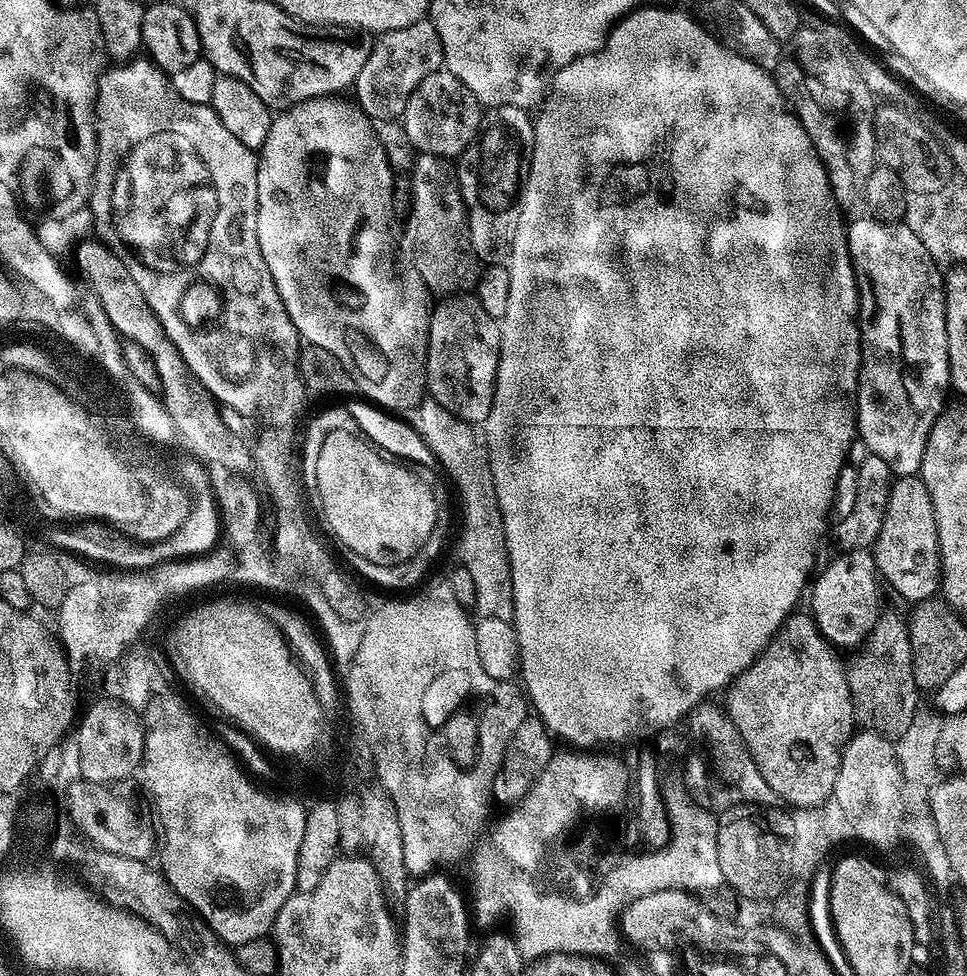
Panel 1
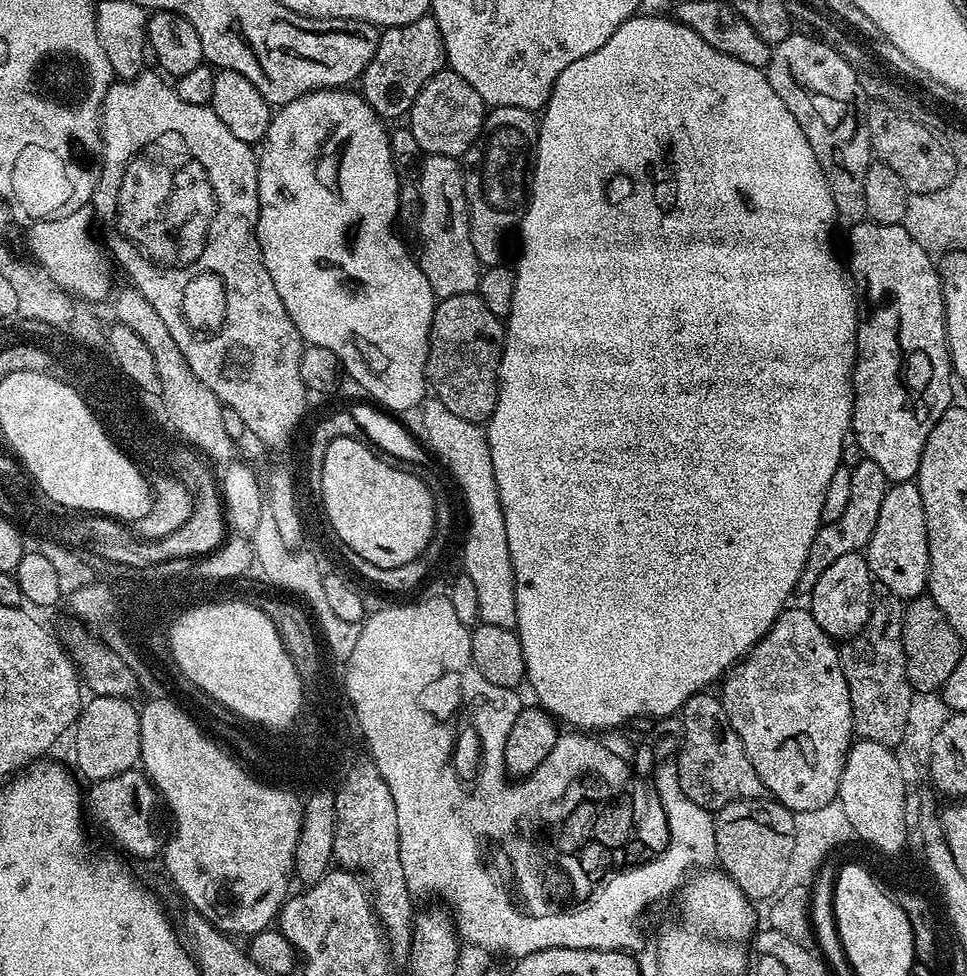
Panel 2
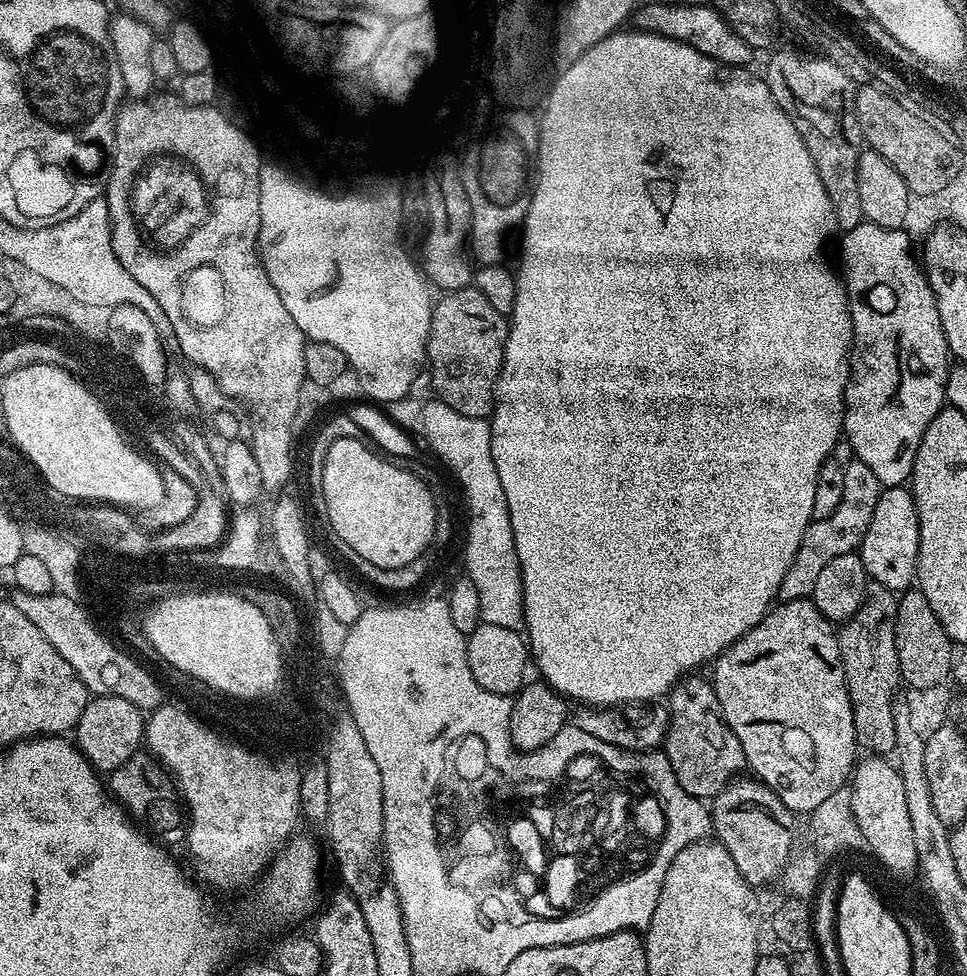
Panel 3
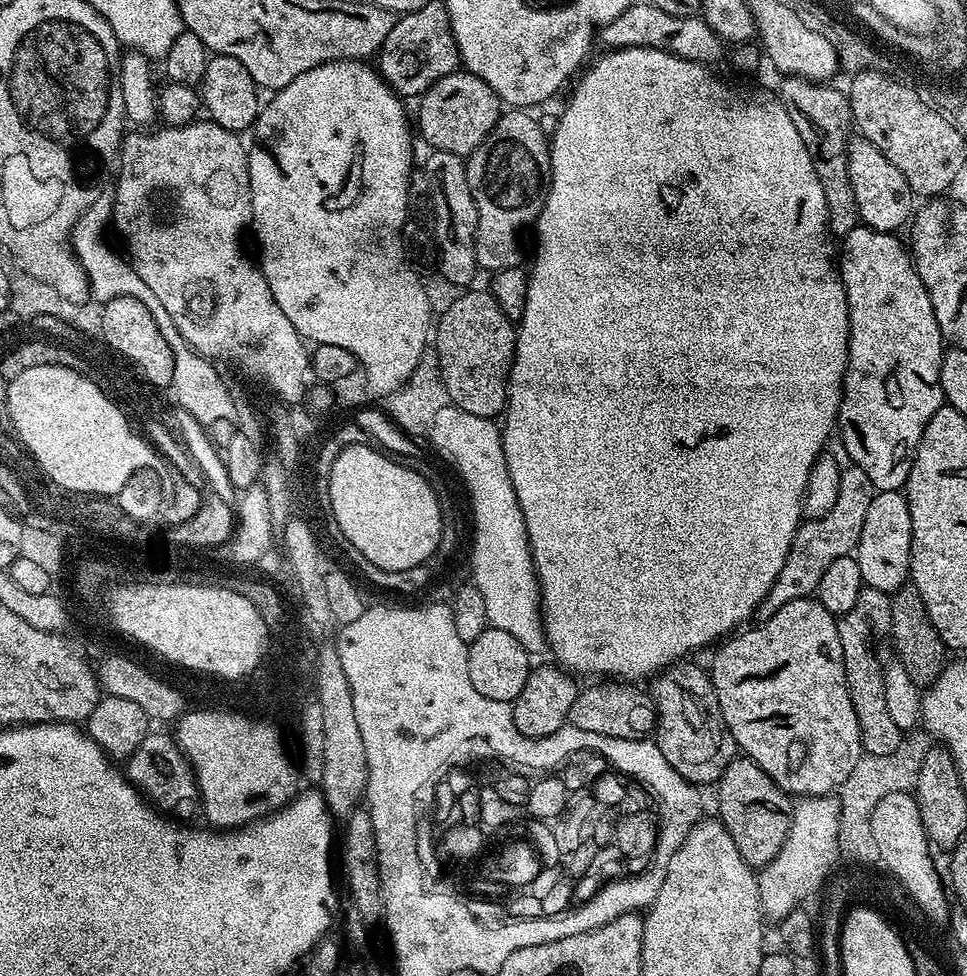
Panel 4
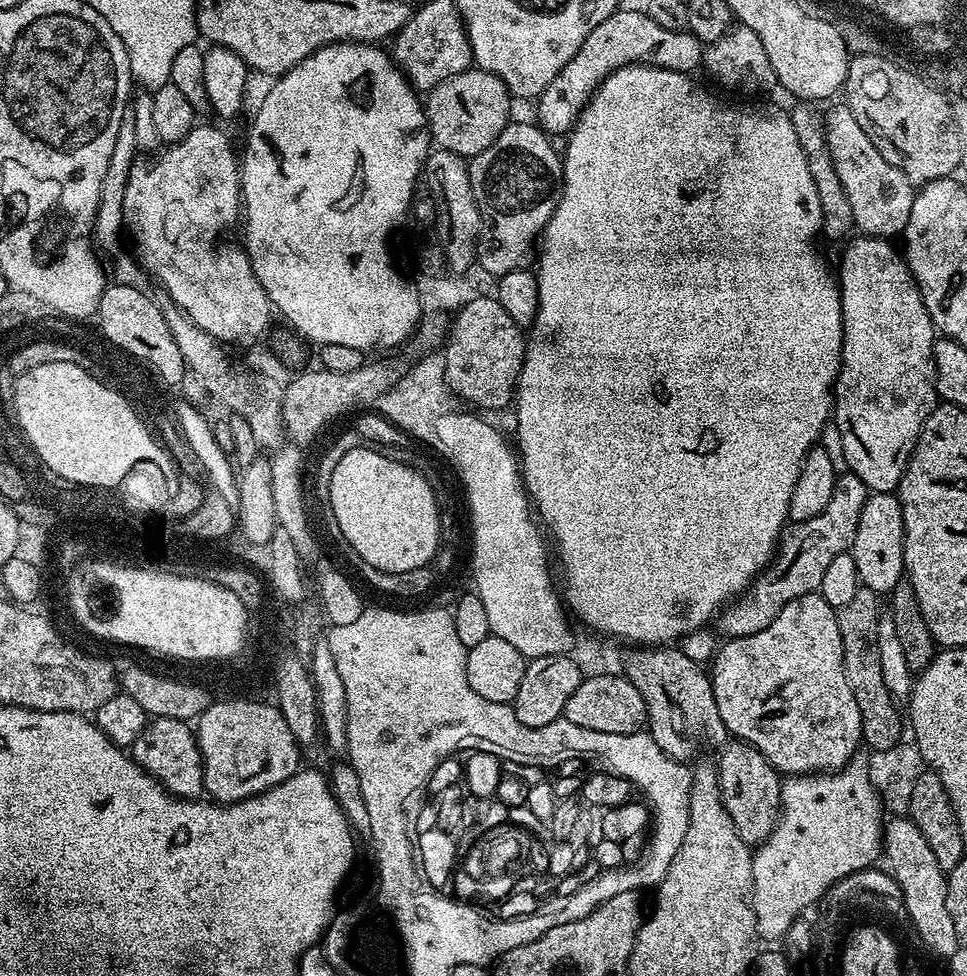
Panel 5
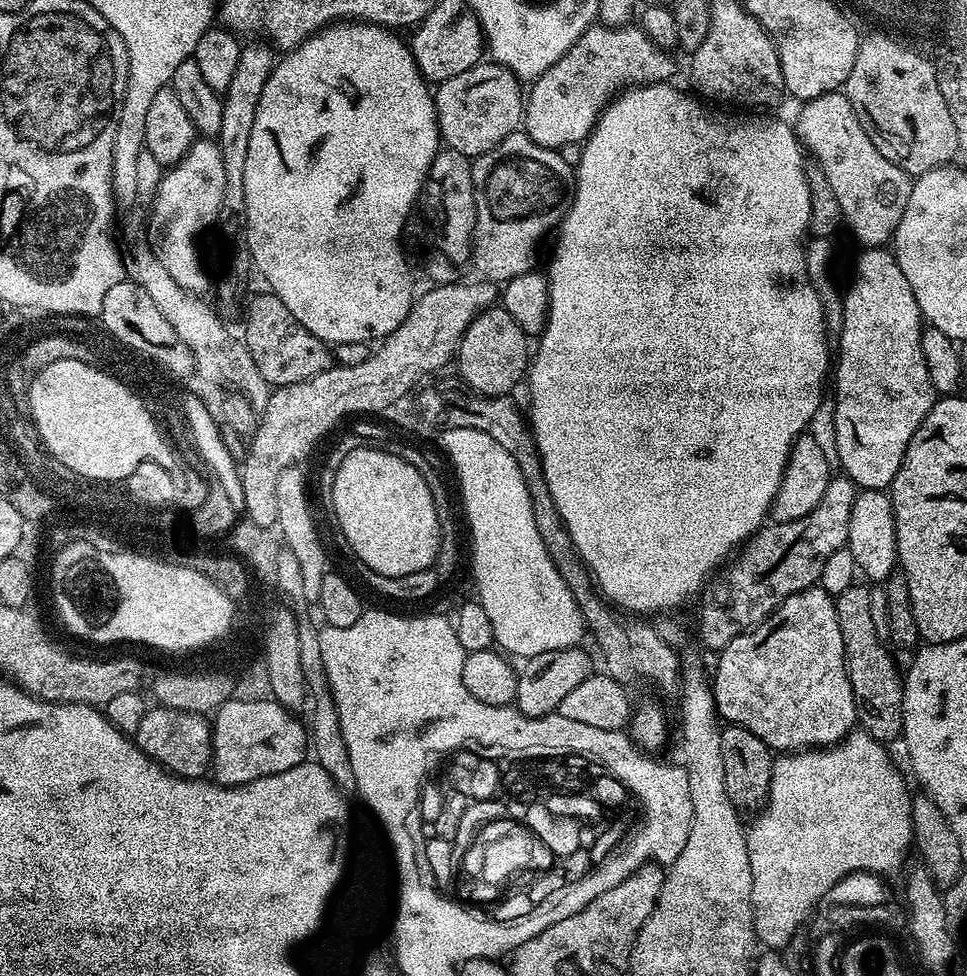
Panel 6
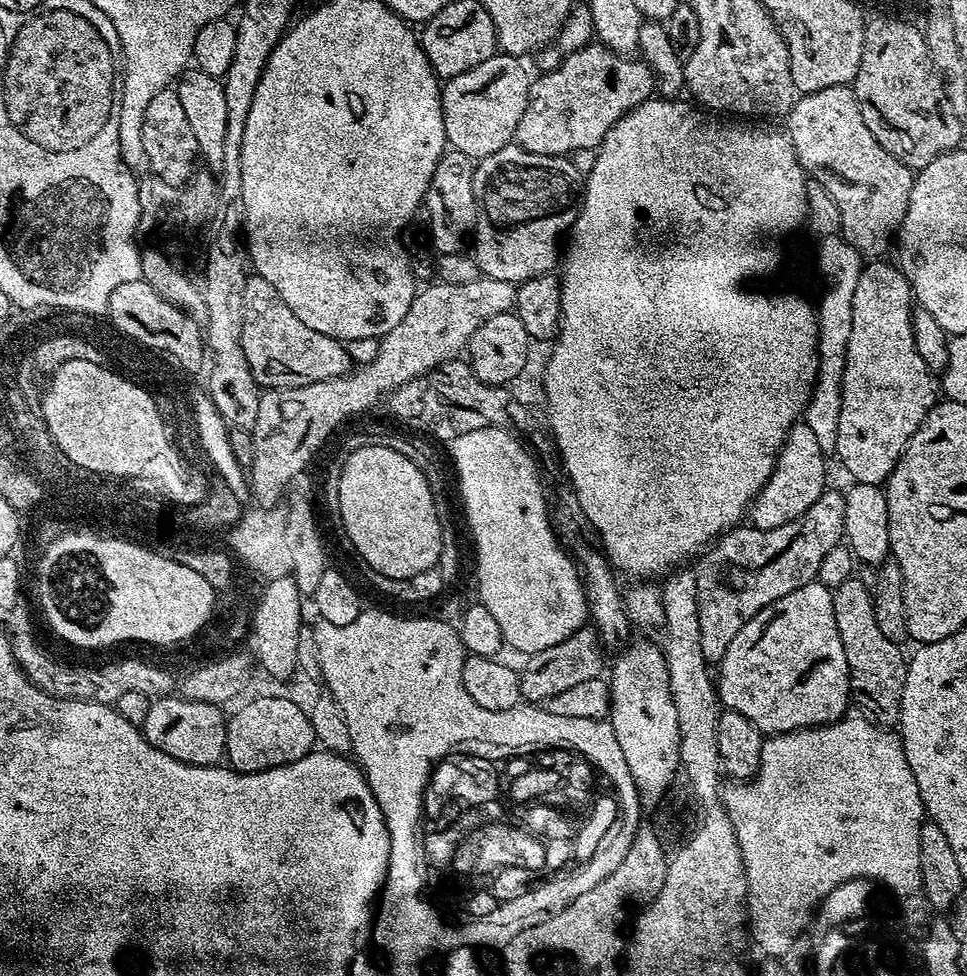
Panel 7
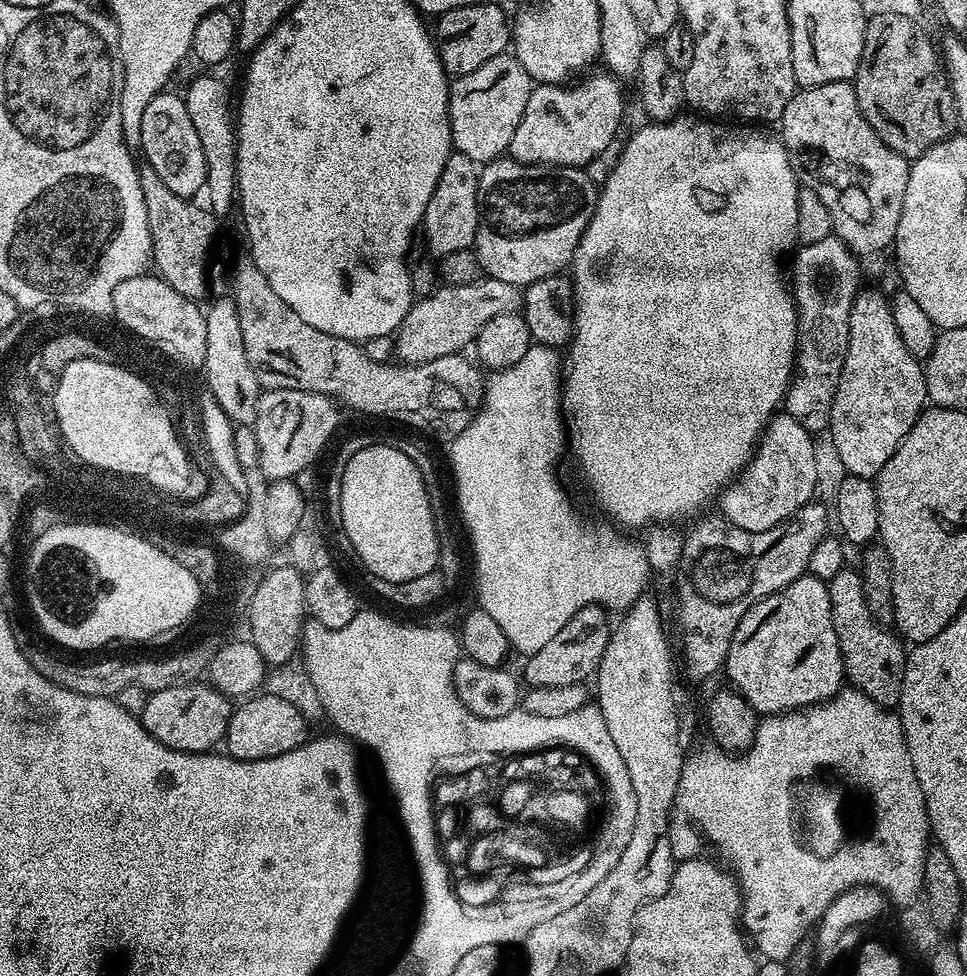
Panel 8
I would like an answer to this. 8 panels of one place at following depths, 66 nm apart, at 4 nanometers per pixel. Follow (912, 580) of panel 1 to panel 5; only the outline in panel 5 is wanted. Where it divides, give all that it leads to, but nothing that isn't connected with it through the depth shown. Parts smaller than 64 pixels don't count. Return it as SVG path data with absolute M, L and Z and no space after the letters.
M890 492L871 493L862 506L862 518L858 518L858 534L854 534L851 546L854 566L858 566L861 585L877 594L890 594L900 580L905 579L904 570L904 523L899 495Z

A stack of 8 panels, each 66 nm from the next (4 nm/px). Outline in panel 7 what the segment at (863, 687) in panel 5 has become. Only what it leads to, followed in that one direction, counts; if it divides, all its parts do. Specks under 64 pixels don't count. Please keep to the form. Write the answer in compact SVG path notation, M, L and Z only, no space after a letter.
M859 578L842 582L837 588L832 589L834 602L834 622L838 622L838 638L842 638L842 650L846 650L848 675L852 677L853 693L864 699L863 711L881 726L896 726L900 723L900 707L902 706L902 692L906 685L906 670L908 660L903 656L901 645L890 642L882 630L878 630L878 621L874 618L872 593L867 583L863 584Z

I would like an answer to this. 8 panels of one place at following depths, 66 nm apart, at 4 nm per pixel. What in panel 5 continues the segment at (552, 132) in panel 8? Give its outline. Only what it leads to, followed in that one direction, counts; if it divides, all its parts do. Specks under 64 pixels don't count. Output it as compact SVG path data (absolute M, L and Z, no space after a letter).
M627 6L621 7L606 22L594 26L590 34L586 34L586 42L562 66L558 78L542 90L542 94L535 101L535 119L545 133L561 132L567 134L580 116L580 111L588 104L590 97L596 93L596 88L614 70L625 68L631 64L655 64L658 68L669 68L675 72L695 73L695 68L701 67L706 48L694 33L679 28L658 26L654 18L650 18L643 10L635 12Z

